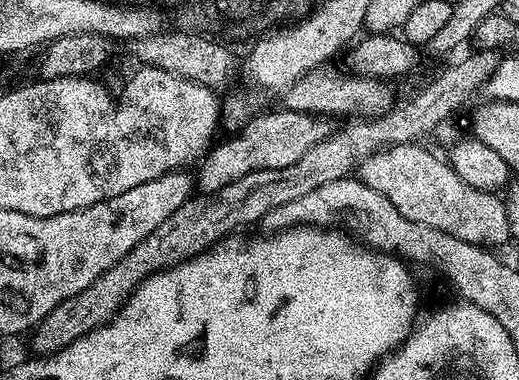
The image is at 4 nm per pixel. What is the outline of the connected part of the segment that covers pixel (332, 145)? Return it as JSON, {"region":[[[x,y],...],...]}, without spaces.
{"region":[[[474,50],[473,53],[444,68],[417,96],[397,103],[388,112],[371,118],[356,118],[345,128],[337,127],[331,136],[326,137],[316,146],[310,146],[298,162],[290,166],[281,166],[278,170],[254,170],[254,174],[245,174],[238,182],[230,182],[230,186],[222,186],[222,190],[211,194],[196,194],[186,201],[158,230],[154,230],[126,258],[122,258],[110,270],[106,270],[82,294],[69,300],[63,300],[46,318],[42,318],[35,328],[31,329],[32,348],[37,357],[53,356],[61,352],[70,342],[82,338],[90,330],[111,324],[113,318],[120,313],[125,302],[132,297],[132,291],[142,281],[161,272],[163,268],[175,268],[183,260],[189,260],[199,252],[207,252],[218,240],[233,235],[237,230],[244,230],[247,224],[259,225],[270,210],[278,210],[278,206],[286,206],[286,202],[298,202],[298,198],[306,198],[310,190],[318,190],[318,186],[326,186],[326,182],[338,182],[351,177],[360,167],[360,163],[370,154],[381,152],[384,148],[399,144],[415,144],[423,141],[451,112],[456,111],[474,92],[483,89],[498,63],[498,56],[492,50]]]}

